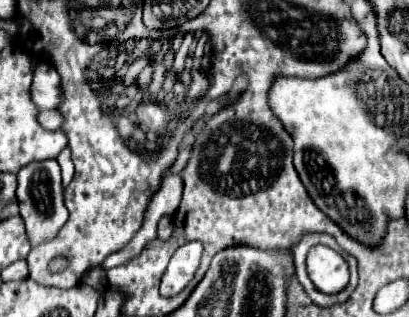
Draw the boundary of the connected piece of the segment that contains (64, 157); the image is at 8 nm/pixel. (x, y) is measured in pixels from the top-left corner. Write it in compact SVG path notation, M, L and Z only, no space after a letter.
M68 147L58 155L58 163L60 163L60 167L62 167L62 183L64 183L64 187L68 187L68 183L70 183L72 177L74 177L74 165L72 165L70 149L68 149Z

